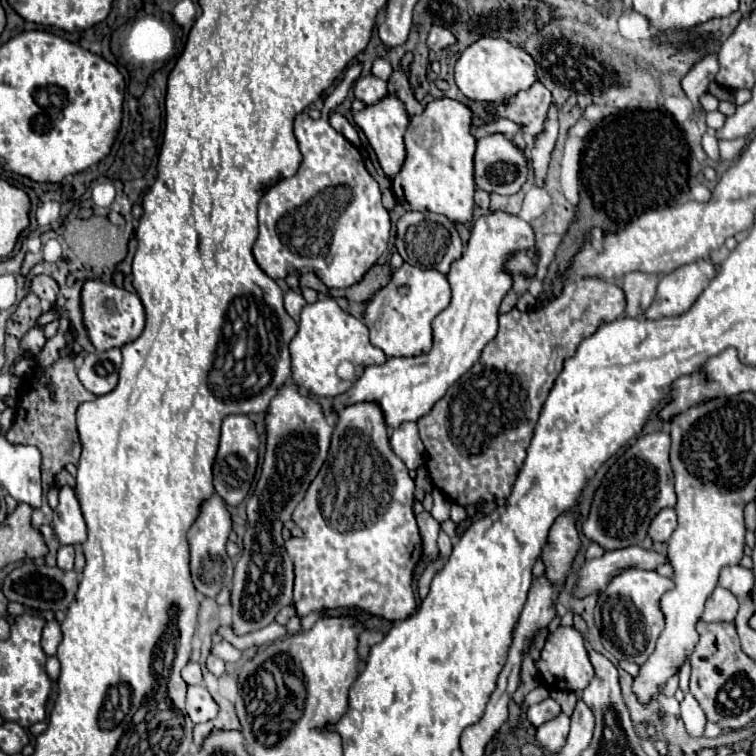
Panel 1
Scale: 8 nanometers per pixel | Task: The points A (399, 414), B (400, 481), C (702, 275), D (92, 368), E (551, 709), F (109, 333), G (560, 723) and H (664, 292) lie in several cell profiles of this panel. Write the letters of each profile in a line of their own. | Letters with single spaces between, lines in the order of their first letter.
A
B
C H
D
E
F
G

